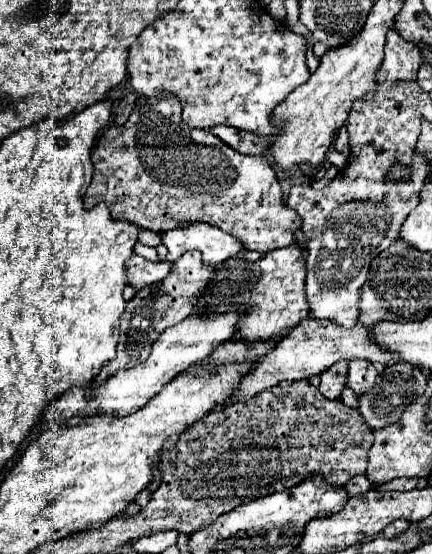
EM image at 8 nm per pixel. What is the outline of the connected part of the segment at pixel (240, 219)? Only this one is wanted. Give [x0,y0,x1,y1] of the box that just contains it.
[83,95,301,253]

